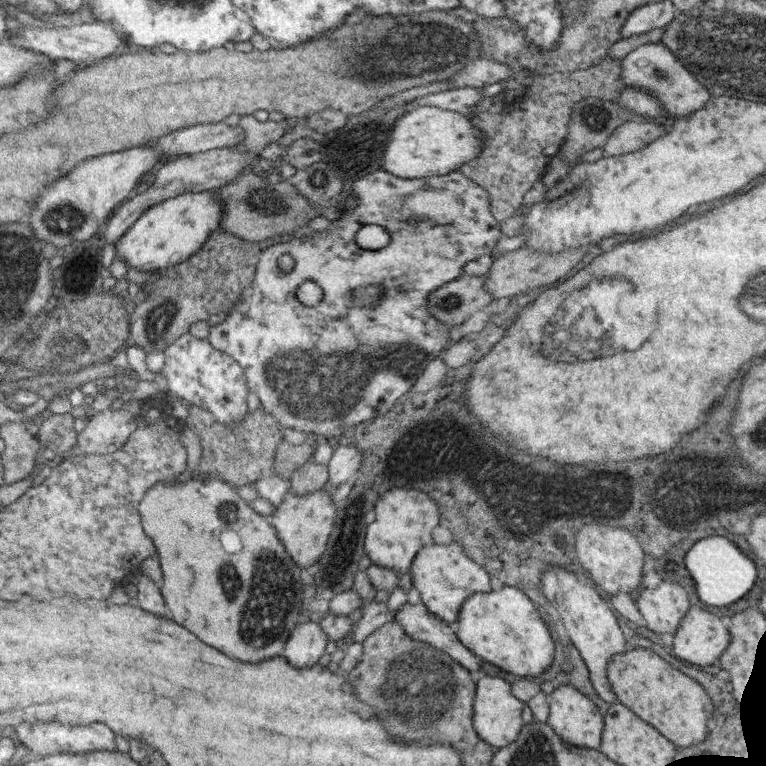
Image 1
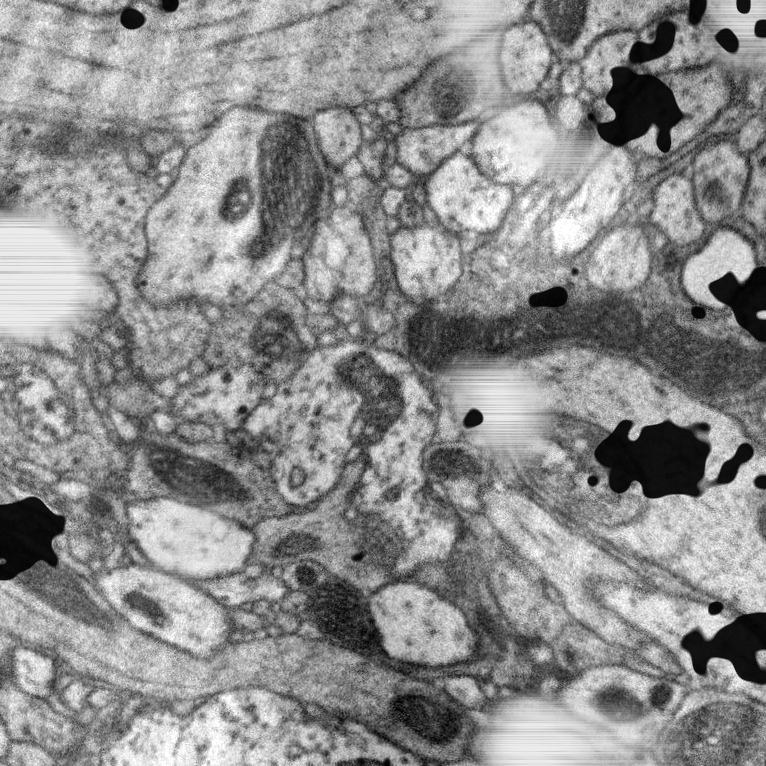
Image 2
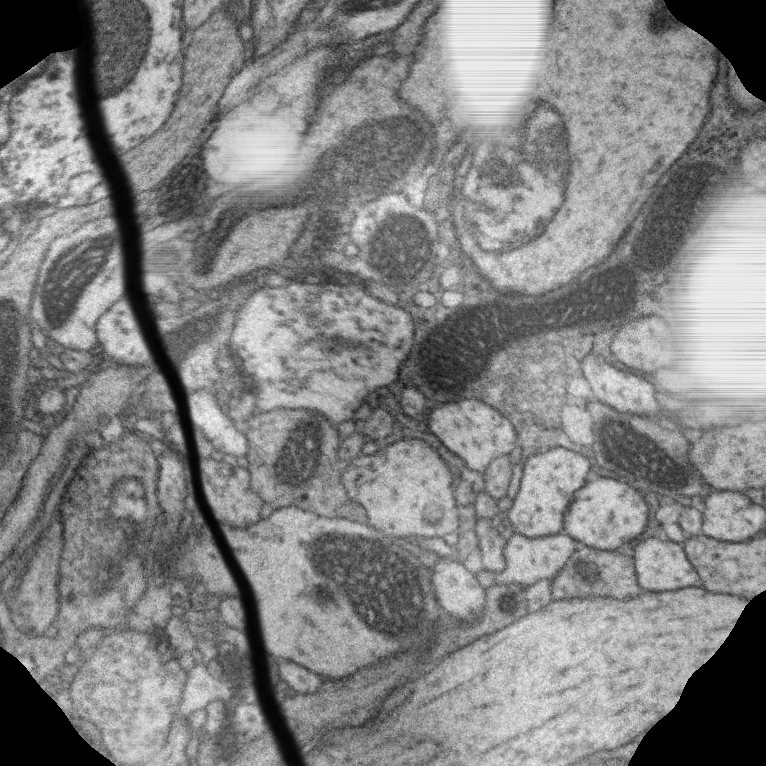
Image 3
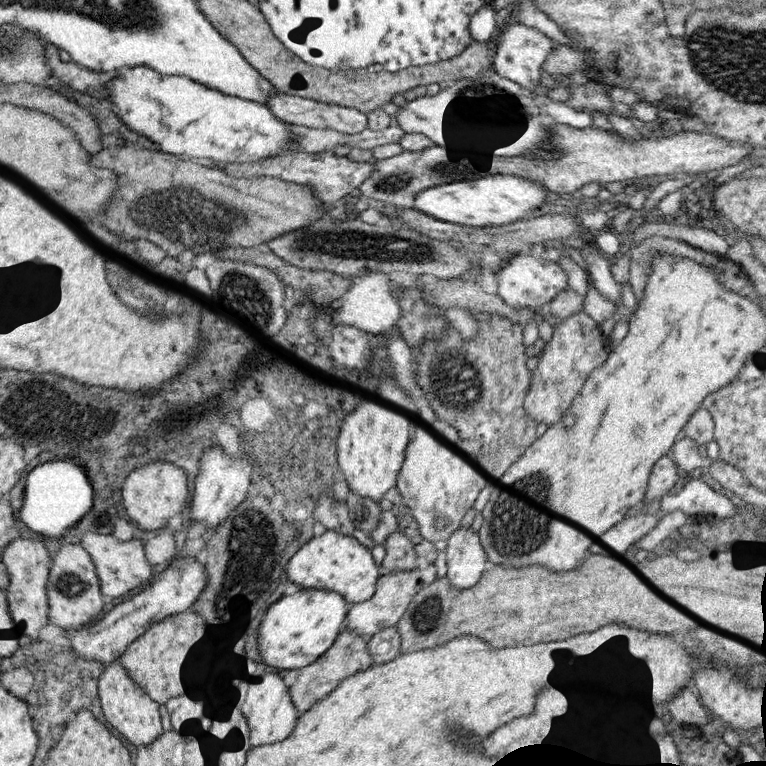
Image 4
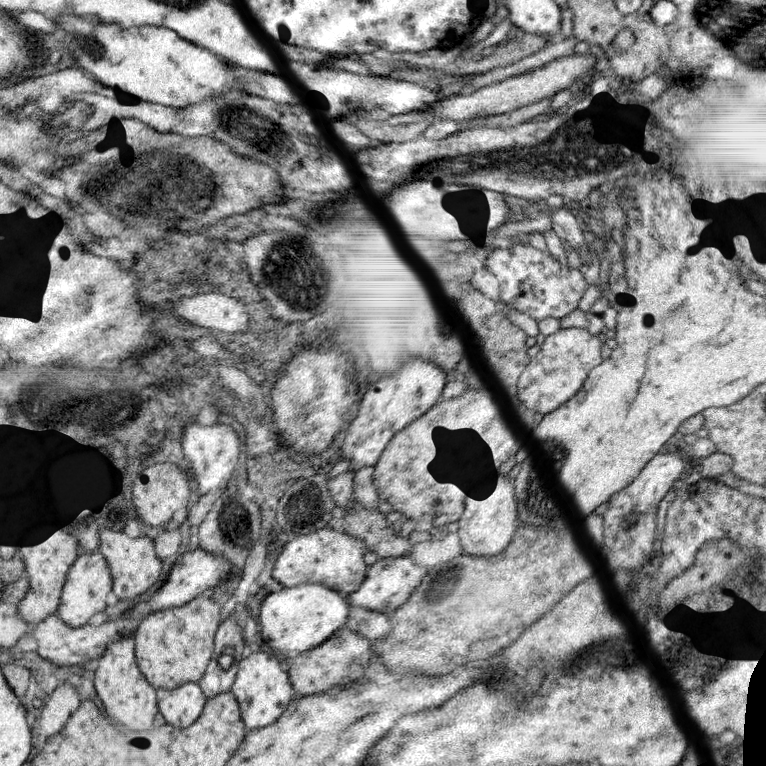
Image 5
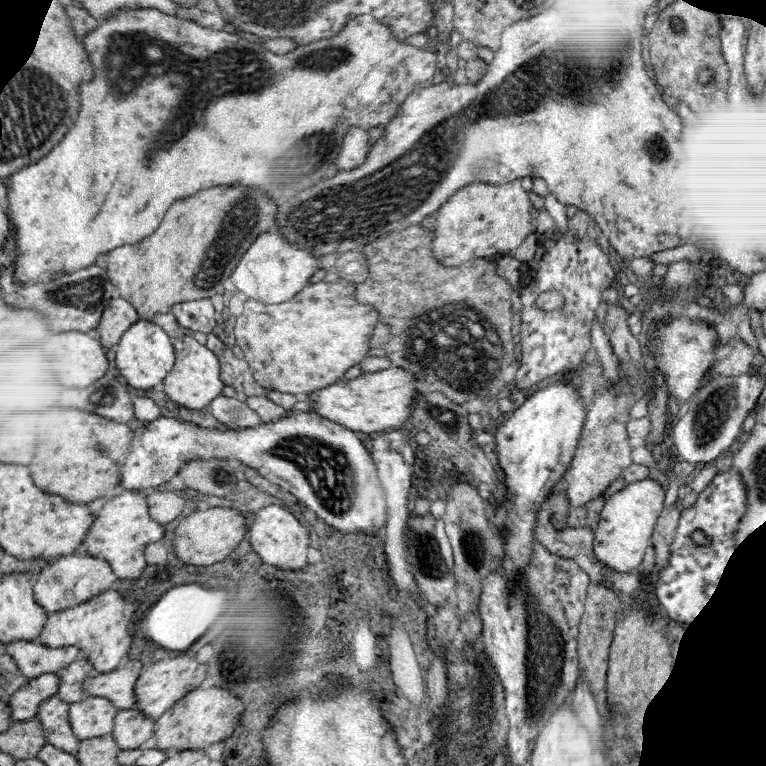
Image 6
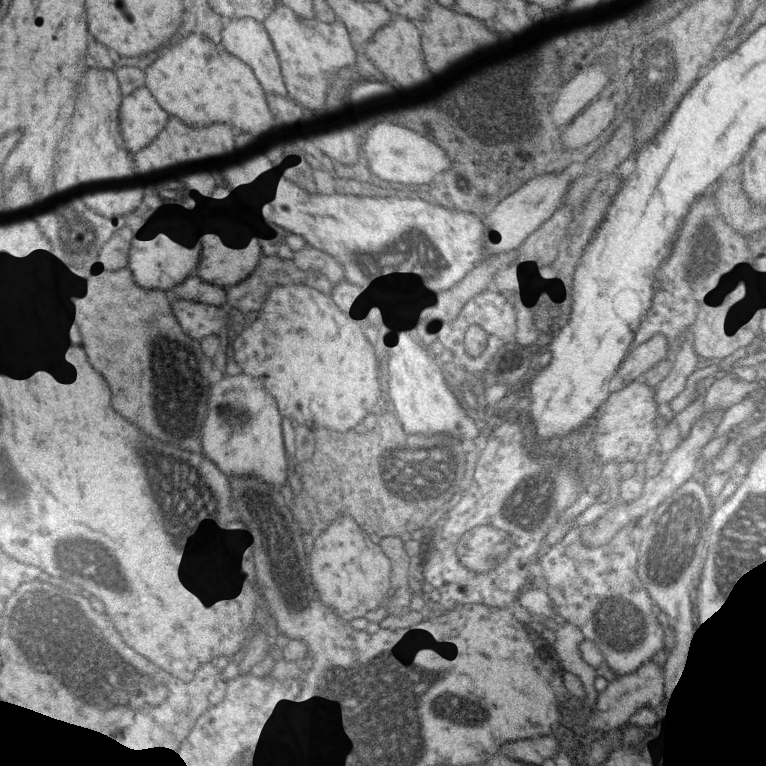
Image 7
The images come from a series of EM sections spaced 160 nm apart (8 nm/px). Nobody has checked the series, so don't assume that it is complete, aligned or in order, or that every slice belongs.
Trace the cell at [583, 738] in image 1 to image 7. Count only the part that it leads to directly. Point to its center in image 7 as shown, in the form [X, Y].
[140, 118]

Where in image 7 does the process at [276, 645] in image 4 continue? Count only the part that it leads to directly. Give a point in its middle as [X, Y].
[164, 252]

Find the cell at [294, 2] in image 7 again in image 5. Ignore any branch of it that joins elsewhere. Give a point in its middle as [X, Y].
[7, 627]

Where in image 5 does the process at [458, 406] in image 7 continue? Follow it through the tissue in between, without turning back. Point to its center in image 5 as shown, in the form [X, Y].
[392, 402]

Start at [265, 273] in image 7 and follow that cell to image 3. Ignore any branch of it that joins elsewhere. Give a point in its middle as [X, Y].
[493, 543]

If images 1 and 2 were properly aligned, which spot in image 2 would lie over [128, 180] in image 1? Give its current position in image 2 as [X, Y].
[105, 571]

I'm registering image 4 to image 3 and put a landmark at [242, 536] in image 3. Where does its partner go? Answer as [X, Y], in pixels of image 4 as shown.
[575, 430]

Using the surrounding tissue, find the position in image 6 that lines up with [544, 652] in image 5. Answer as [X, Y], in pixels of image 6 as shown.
[168, 163]

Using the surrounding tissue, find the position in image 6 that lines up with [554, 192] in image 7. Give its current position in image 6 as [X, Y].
[422, 636]

